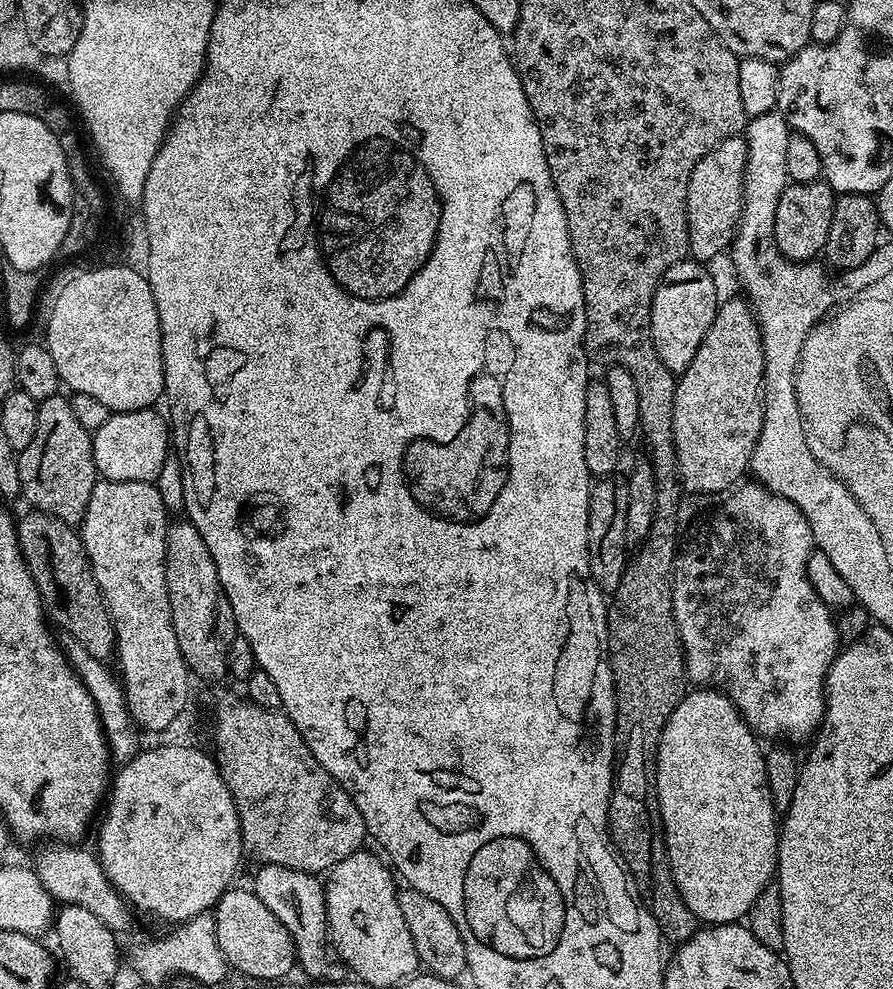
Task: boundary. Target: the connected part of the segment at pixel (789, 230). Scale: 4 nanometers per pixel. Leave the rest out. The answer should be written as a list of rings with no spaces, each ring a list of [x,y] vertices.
[[[823,179],[811,180],[805,184],[789,183],[778,198],[776,217],[774,218],[774,238],[782,255],[790,262],[812,262],[823,253],[830,234],[830,218],[834,218],[834,206],[837,193]]]

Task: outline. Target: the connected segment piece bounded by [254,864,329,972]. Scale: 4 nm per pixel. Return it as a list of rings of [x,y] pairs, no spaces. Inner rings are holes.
[[[262,864],[255,870],[257,871],[255,894],[266,906],[266,910],[270,910],[274,918],[278,918],[282,926],[288,928],[290,938],[296,943],[296,959],[299,967],[301,969],[304,967],[308,972],[318,971],[320,960],[326,959],[329,952],[326,947],[328,919],[326,906],[322,903],[321,881],[314,878],[311,872],[295,872],[286,866]]]

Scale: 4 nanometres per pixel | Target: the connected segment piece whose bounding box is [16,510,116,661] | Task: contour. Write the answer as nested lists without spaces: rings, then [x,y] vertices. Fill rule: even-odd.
[[[28,510],[24,517],[19,517],[16,537],[20,553],[40,591],[40,599],[44,601],[47,619],[53,625],[60,624],[61,630],[69,632],[72,640],[89,654],[107,661],[115,653],[116,631],[79,531],[50,514]]]

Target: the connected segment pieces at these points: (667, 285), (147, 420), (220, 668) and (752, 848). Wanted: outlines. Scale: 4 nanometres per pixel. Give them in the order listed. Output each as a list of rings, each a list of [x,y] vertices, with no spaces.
[[[691,258],[679,260],[664,272],[654,294],[650,314],[654,350],[658,350],[658,358],[662,358],[666,370],[677,374],[684,372],[686,366],[694,362],[694,354],[698,354],[698,346],[702,346],[702,338],[706,338],[706,330],[710,330],[718,311],[716,284],[704,268],[707,267],[703,263]]]
[[[155,407],[114,412],[103,426],[92,433],[92,453],[96,471],[105,480],[118,482],[152,482],[170,454],[170,424],[156,413]]]
[[[176,518],[168,525],[166,538],[166,586],[172,611],[174,634],[189,669],[204,680],[228,676],[230,642],[238,634],[234,610],[220,585],[218,570],[202,534],[186,518]]]
[[[700,686],[689,691],[670,714],[666,726],[662,730],[660,745],[656,751],[656,797],[660,807],[660,821],[664,827],[664,850],[672,867],[672,877],[686,902],[686,906],[696,915],[697,921],[705,925],[734,924],[743,921],[748,915],[750,906],[754,906],[754,898],[762,894],[767,884],[773,883],[776,876],[776,846],[778,843],[778,813],[772,805],[770,788],[767,785],[765,749],[760,749],[761,741],[751,726],[742,718],[742,714],[734,706],[731,698],[719,690],[708,686]]]

